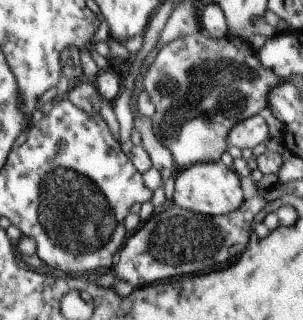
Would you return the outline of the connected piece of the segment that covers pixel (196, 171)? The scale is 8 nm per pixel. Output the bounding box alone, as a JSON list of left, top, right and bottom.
[171,159,243,218]

